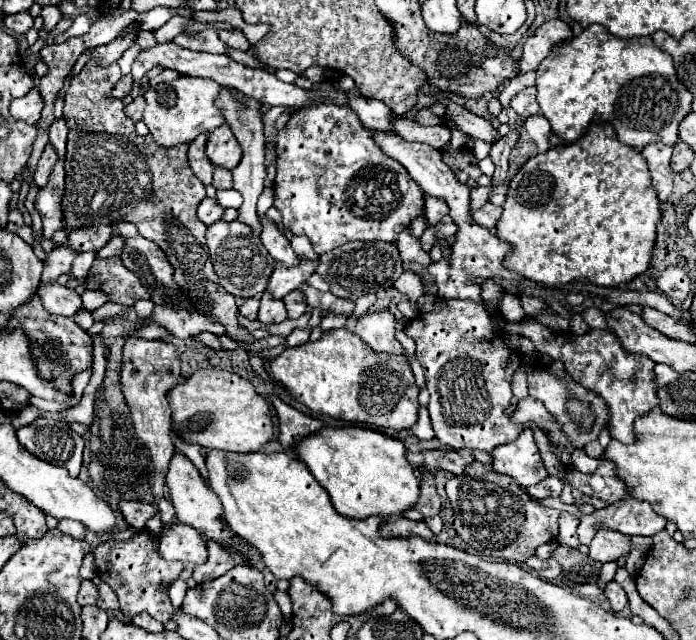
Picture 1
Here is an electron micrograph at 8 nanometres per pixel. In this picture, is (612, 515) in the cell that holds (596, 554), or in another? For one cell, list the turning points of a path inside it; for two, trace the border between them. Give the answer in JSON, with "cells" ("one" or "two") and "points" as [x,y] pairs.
{"cells":"two","points":[[589,545],[595,537],[595,532],[599,531],[599,526],[619,531],[631,537]]}

